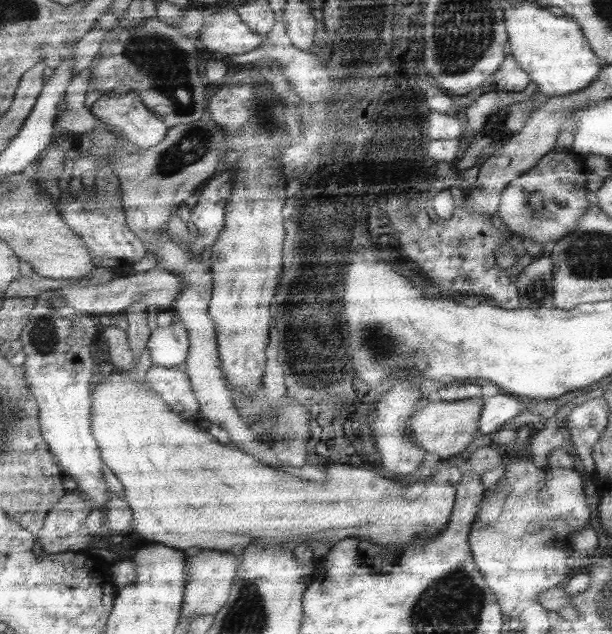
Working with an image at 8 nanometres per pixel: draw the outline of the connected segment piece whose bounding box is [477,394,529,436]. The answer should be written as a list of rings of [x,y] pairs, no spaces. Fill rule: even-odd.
[[[497,394],[493,398],[489,398],[487,402],[483,402],[483,410],[481,410],[481,416],[479,416],[479,424],[477,424],[477,430],[479,434],[495,434],[501,430],[501,426],[519,416],[521,412],[527,412],[529,404],[521,404],[519,400],[511,398],[511,396],[503,396],[503,394]]]

